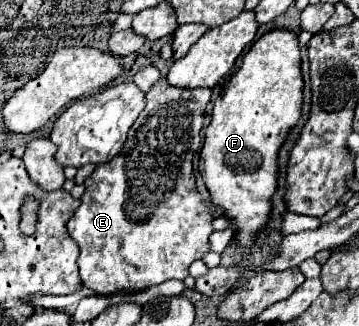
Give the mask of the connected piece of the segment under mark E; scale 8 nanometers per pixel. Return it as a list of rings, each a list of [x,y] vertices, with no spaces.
[[[165,78],[157,80],[151,90],[145,94],[147,96],[147,106],[145,110],[139,114],[139,118],[135,120],[133,128],[129,130],[129,136],[127,136],[127,142],[123,146],[123,152],[119,156],[115,156],[111,162],[107,164],[99,164],[95,166],[93,174],[85,180],[85,194],[81,198],[81,206],[77,208],[75,216],[69,220],[67,228],[69,228],[69,234],[71,238],[79,244],[81,248],[81,254],[79,254],[79,260],[77,260],[77,266],[79,266],[79,276],[81,276],[81,282],[83,286],[95,290],[97,294],[113,294],[113,292],[121,292],[121,290],[145,290],[149,286],[157,286],[165,280],[171,280],[171,278],[177,278],[177,280],[185,280],[189,276],[189,266],[191,262],[195,260],[201,260],[205,252],[209,252],[209,236],[213,232],[213,226],[211,226],[211,220],[213,220],[213,212],[203,204],[203,198],[201,194],[197,192],[195,188],[195,178],[193,178],[193,154],[201,148],[201,122],[203,122],[203,112],[205,112],[205,106],[211,98],[211,90],[183,90],[183,88],[175,88],[175,86],[169,86],[165,82]]]

